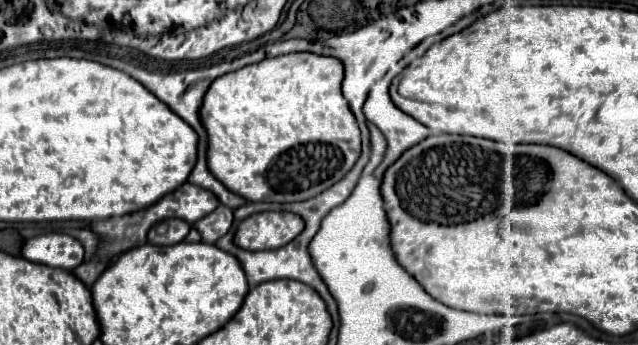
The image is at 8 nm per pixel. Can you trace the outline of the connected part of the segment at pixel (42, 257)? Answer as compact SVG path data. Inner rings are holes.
M48 233L28 239L22 247L22 257L50 267L76 269L84 261L84 247L70 235Z

